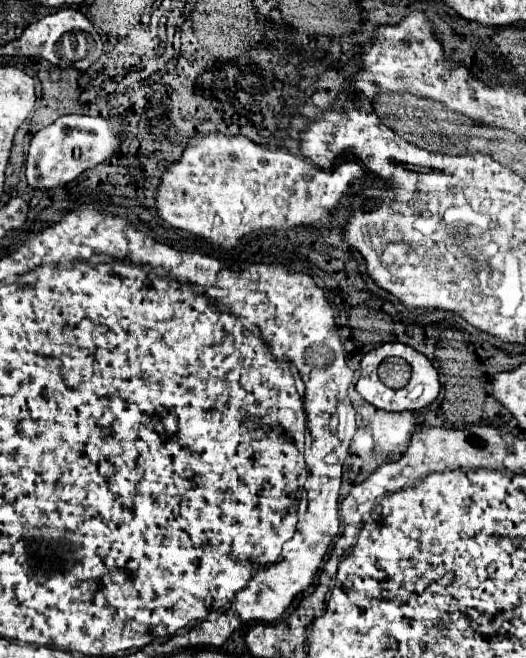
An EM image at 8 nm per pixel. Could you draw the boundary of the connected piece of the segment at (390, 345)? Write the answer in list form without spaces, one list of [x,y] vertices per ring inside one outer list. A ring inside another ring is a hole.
[[[387,342],[373,350],[369,350],[361,358],[361,378],[357,382],[357,392],[373,406],[389,412],[401,412],[401,410],[421,410],[429,406],[439,396],[439,374],[433,368],[433,364],[417,350],[413,350],[407,344],[401,342]],[[395,358],[395,382],[381,380],[379,378],[379,366],[383,360]]]

